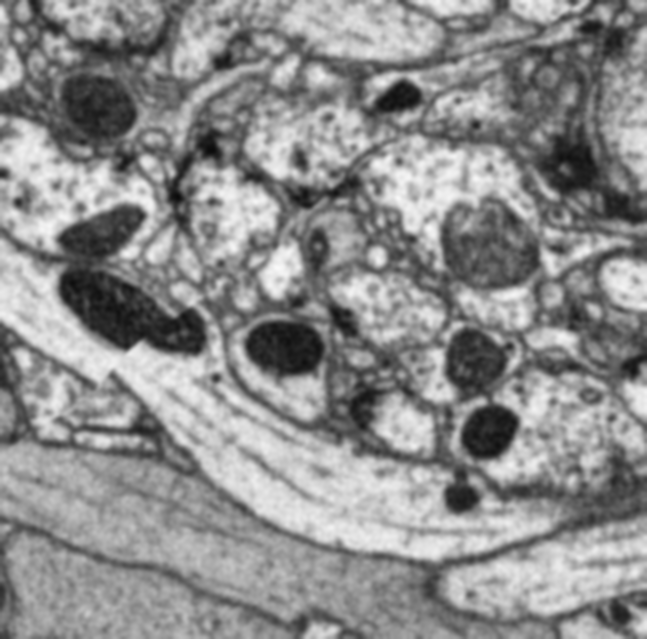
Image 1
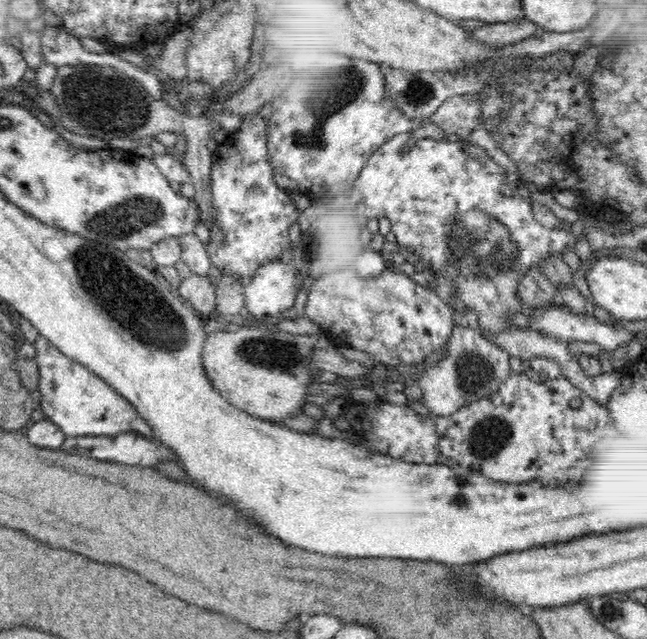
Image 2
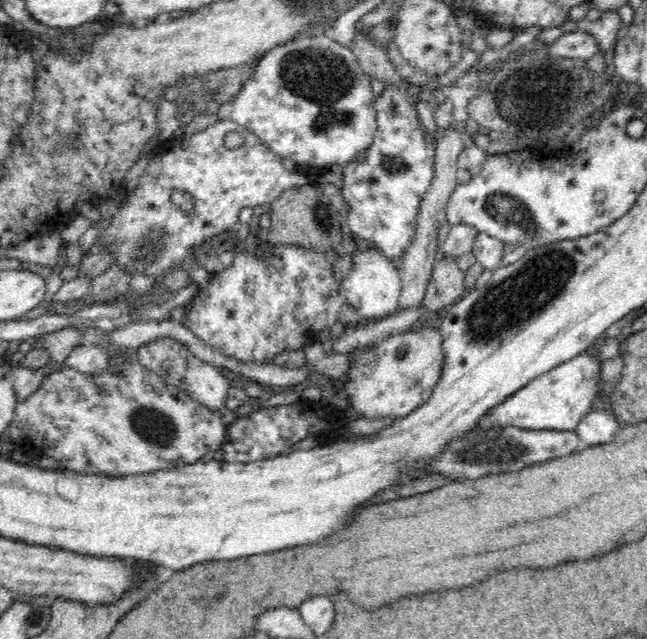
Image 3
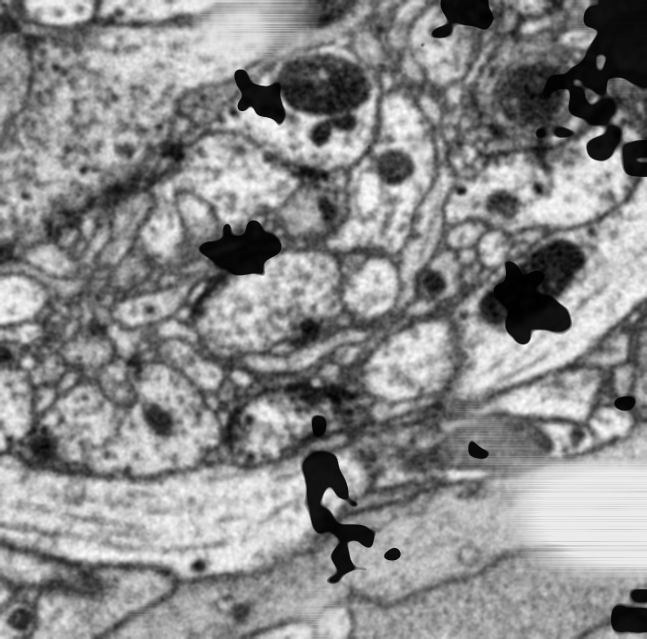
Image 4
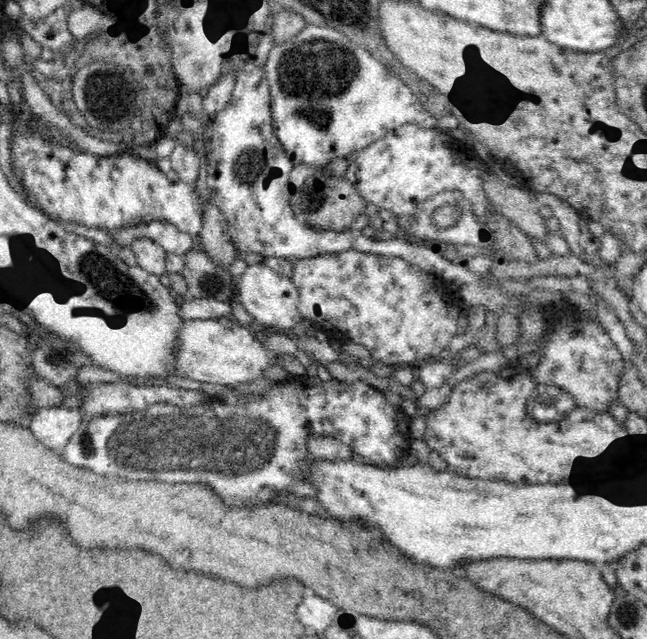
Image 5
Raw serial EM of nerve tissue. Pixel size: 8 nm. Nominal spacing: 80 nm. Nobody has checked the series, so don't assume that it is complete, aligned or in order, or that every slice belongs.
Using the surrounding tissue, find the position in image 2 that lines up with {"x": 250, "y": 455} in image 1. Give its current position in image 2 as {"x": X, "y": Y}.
{"x": 228, "y": 460}

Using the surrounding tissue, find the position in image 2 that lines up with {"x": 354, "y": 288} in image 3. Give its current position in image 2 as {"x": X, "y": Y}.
{"x": 289, "y": 297}

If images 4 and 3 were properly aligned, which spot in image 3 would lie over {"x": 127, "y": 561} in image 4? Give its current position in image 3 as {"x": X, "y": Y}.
{"x": 127, "y": 552}

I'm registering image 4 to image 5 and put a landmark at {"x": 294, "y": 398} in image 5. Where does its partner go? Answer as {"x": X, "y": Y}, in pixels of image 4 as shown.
{"x": 348, "y": 406}

